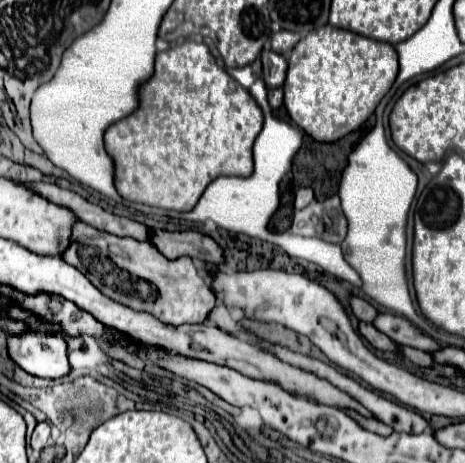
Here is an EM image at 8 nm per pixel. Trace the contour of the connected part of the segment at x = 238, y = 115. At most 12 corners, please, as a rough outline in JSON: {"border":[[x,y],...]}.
{"border":[[204,43],[156,55],[106,129],[124,199],[248,177],[262,111]]}

